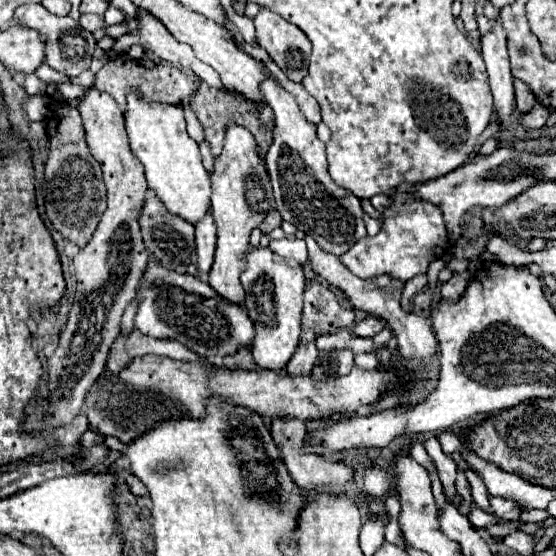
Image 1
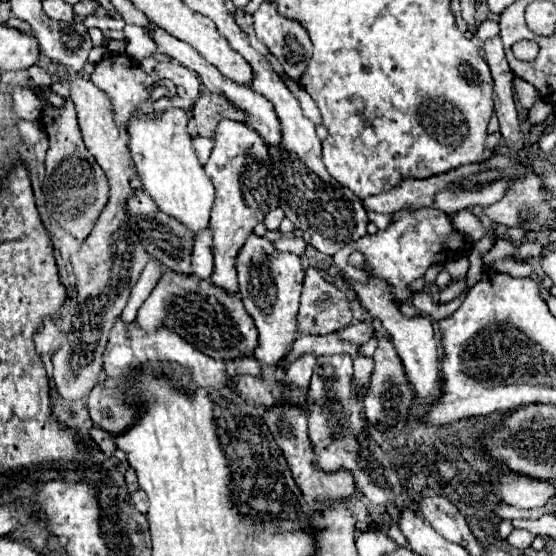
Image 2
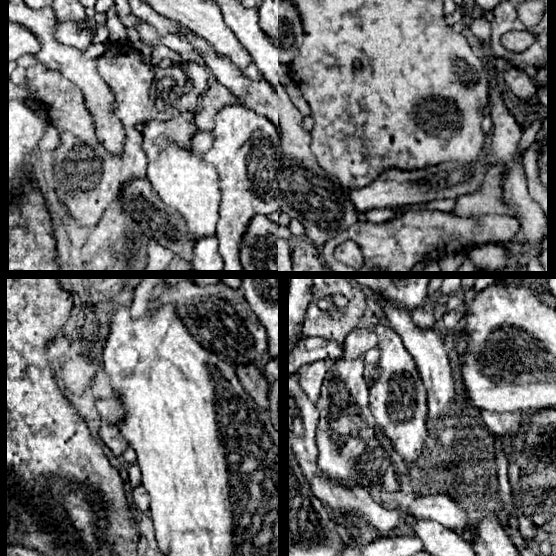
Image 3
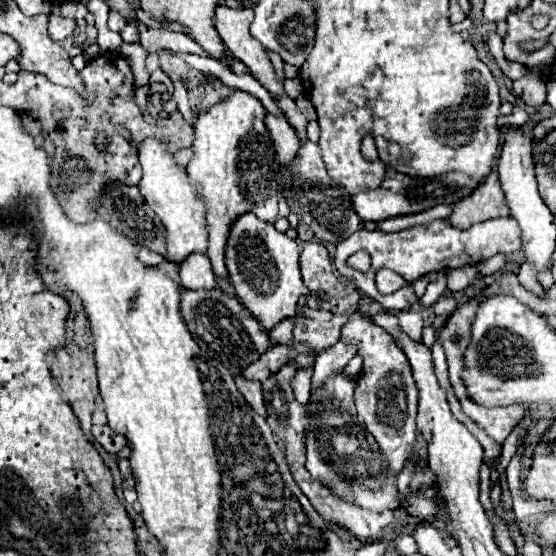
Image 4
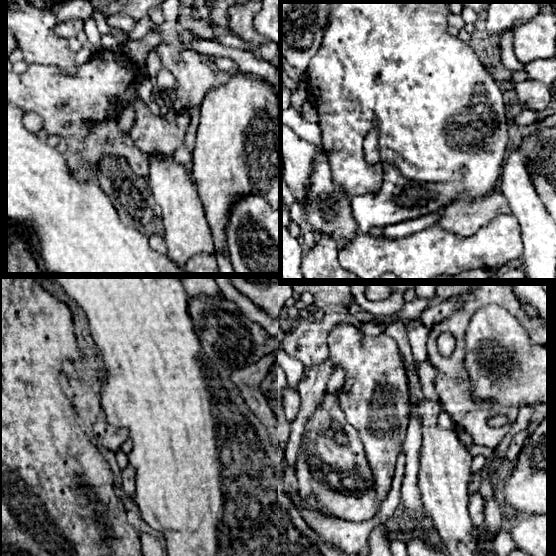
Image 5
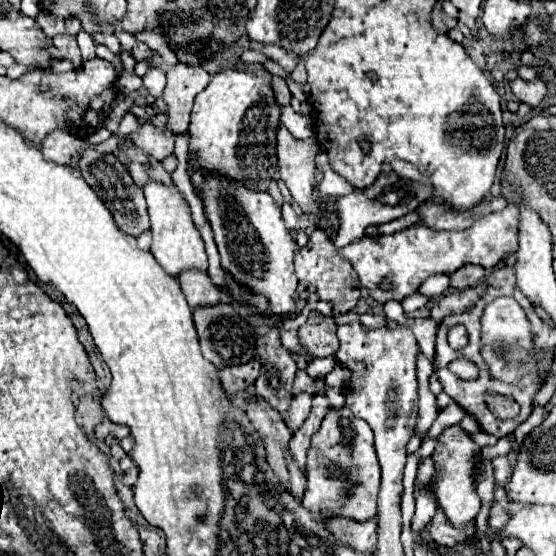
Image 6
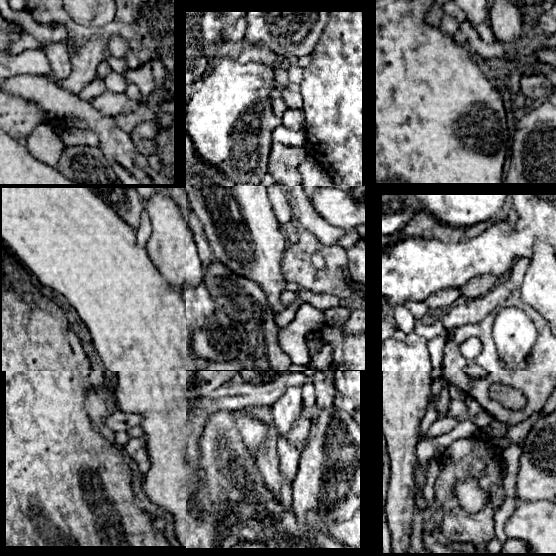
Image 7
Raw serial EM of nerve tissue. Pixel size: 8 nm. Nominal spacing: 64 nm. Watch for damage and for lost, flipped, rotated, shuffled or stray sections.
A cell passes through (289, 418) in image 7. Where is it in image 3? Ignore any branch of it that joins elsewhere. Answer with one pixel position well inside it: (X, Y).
(312, 376)

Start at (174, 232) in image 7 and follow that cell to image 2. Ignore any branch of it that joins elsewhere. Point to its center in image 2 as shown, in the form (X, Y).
(165, 154)

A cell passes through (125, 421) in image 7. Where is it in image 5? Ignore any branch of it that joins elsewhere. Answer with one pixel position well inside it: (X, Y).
(109, 436)

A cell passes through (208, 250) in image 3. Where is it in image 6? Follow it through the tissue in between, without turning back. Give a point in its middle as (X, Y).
(200, 292)

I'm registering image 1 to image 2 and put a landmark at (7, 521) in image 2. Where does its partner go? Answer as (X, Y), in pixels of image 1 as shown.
(7, 521)

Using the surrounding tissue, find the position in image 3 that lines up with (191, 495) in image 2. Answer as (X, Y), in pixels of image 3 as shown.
(197, 496)

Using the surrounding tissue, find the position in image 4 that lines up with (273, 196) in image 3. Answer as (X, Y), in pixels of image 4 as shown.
(265, 205)

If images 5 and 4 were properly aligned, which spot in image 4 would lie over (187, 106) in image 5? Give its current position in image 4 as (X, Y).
(179, 112)

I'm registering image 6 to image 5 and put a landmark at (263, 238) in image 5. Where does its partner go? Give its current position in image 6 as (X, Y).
(255, 244)

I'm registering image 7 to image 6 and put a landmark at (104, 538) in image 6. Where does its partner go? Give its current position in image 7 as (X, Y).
(109, 528)

